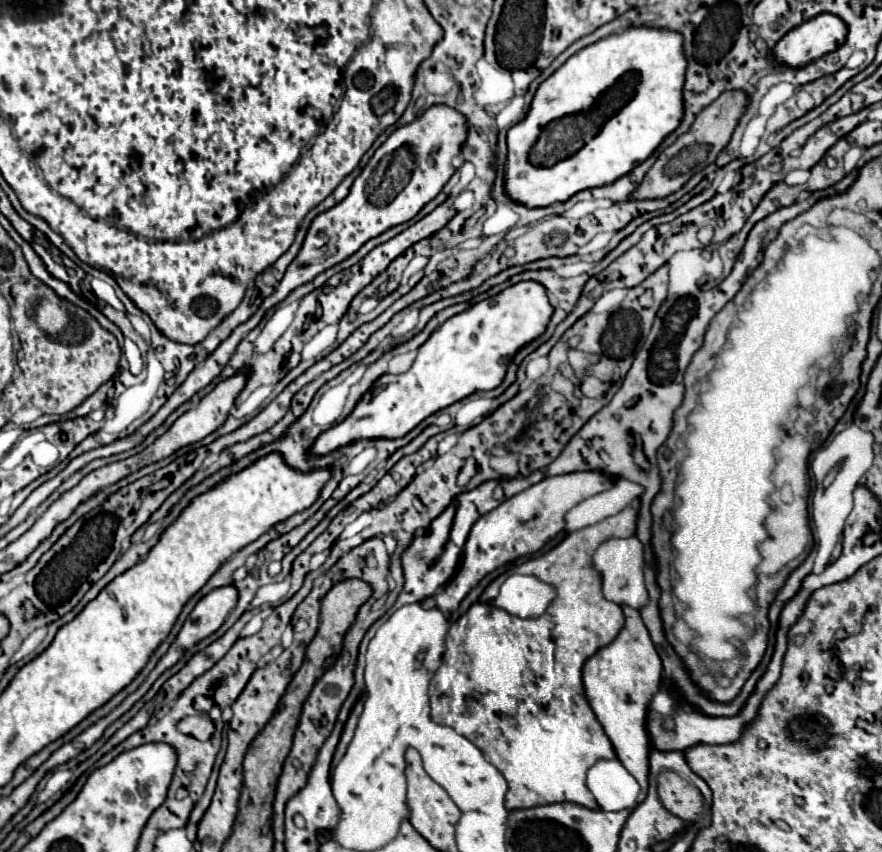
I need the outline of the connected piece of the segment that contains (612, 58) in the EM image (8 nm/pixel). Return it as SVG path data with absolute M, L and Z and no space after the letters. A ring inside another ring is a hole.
M631 26L607 38L601 38L599 42L573 54L559 70L555 70L555 74L551 74L537 88L529 114L525 116L523 122L515 124L507 134L507 146L509 146L507 176L505 176L507 194L515 202L521 202L529 208L549 206L553 202L565 202L573 194L585 188L605 186L629 174L637 164L645 162L663 142L663 138L669 136L681 124L685 70L687 70L687 60L685 60L685 50L683 50L683 34L675 30L665 30L665 28L647 28L647 26L633 28ZM627 72L637 72L639 82L631 98L627 98L627 102L623 102L619 110L615 106L611 112L611 106L609 106L611 100L603 100L603 98L609 98L603 94L609 86L617 82L617 78L623 78ZM599 100L603 100L603 126L601 126L601 120L597 122L597 116L593 116L593 110L591 110ZM555 122L557 124L563 122L561 126L565 130L561 134L557 134Z

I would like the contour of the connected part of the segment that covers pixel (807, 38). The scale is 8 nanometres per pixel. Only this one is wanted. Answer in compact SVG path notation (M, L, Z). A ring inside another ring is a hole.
M819 14L801 26L793 28L775 46L775 58L787 66L803 66L827 52L835 50L835 42L843 44L847 38L847 24L835 14Z

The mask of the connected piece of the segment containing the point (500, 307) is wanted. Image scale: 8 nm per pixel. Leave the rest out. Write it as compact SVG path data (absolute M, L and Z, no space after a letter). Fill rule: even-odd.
M527 280L449 318L419 348L417 360L407 372L399 376L381 376L343 422L331 426L315 440L311 452L321 456L343 444L351 444L351 440L401 438L437 410L443 410L477 390L497 388L505 378L511 358L519 348L545 332L551 314L553 306L547 300L545 286Z

